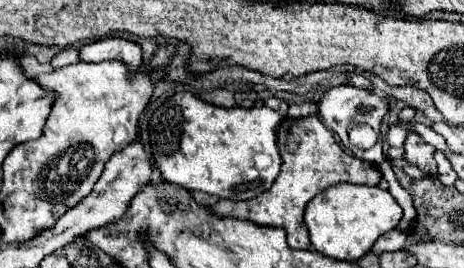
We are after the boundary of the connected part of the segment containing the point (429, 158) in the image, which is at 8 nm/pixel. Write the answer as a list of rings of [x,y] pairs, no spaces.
[[[409,134],[409,138],[405,140],[405,154],[403,154],[403,158],[409,164],[417,166],[427,176],[435,176],[437,174],[437,164],[435,164],[433,154],[435,154],[435,148],[425,144],[417,134]]]

